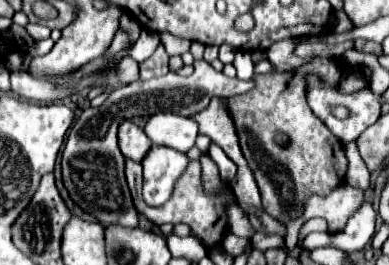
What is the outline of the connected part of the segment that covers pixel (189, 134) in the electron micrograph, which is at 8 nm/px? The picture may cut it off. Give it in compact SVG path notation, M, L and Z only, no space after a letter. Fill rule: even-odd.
M156 113L146 121L144 133L154 145L172 147L180 153L186 153L194 147L198 125L190 117L180 117L174 113Z

